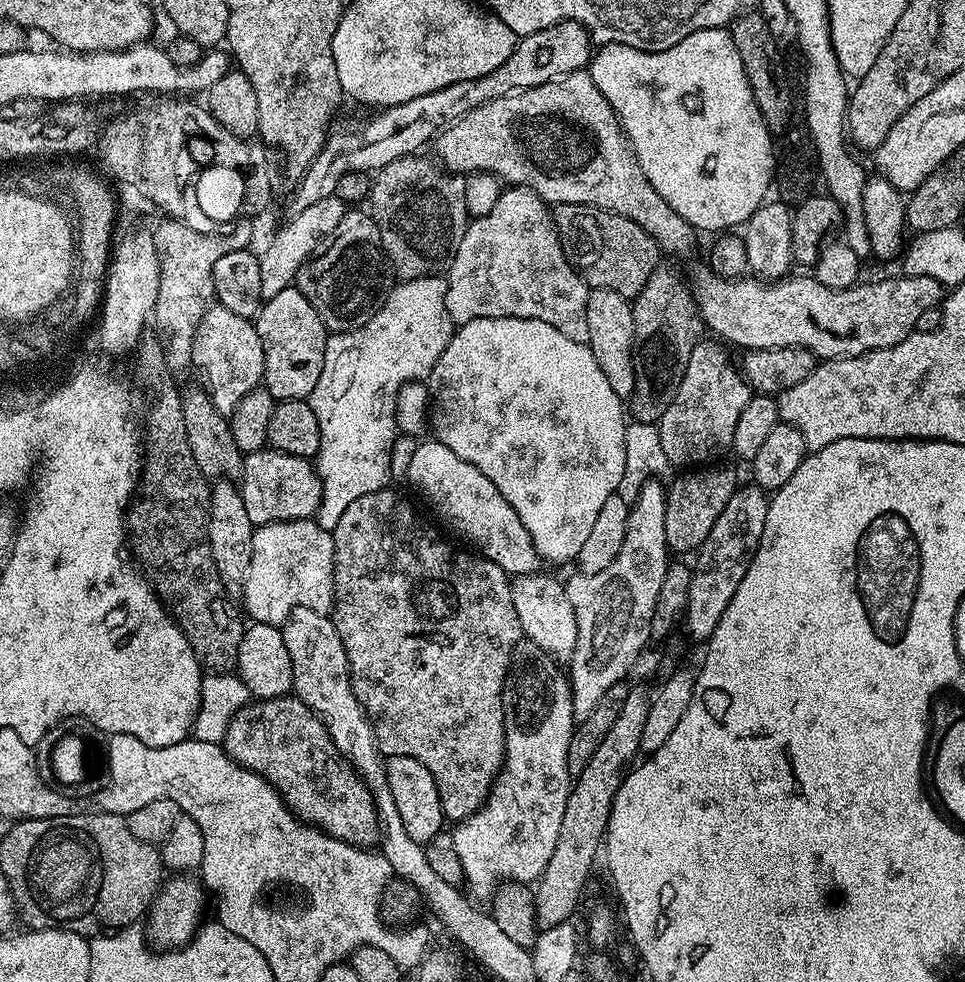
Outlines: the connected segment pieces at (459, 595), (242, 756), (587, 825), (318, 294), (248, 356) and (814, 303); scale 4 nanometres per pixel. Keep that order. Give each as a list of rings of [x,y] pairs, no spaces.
[[[389,486],[379,488],[374,494],[362,494],[362,498],[354,498],[350,507],[338,518],[338,526],[334,526],[332,541],[334,542],[334,590],[336,599],[330,613],[336,621],[338,638],[342,638],[342,646],[346,650],[346,658],[350,666],[350,682],[354,698],[362,706],[362,710],[368,715],[368,721],[376,735],[376,744],[380,747],[381,756],[405,756],[406,758],[418,758],[438,786],[438,798],[442,798],[442,810],[444,819],[448,822],[459,822],[467,816],[473,816],[485,800],[488,799],[488,791],[492,788],[500,769],[504,766],[504,707],[502,706],[502,694],[508,667],[512,661],[512,652],[522,639],[518,613],[514,611],[514,598],[512,597],[512,582],[507,572],[502,570],[494,562],[486,557],[473,554],[471,551],[459,552],[440,540],[432,540],[432,532],[424,528],[418,513],[412,509],[408,500],[403,500]]]
[[[294,694],[253,699],[238,709],[226,730],[222,747],[231,760],[269,780],[288,811],[304,823],[348,844],[377,843],[380,823],[372,792],[340,755],[320,717]]]
[[[635,686],[629,689],[626,701],[623,702],[606,738],[590,758],[582,774],[573,781],[558,832],[557,845],[546,864],[546,870],[533,889],[536,922],[541,929],[567,923],[572,918],[594,864],[594,856],[596,852],[599,853],[607,833],[614,798],[629,765],[635,761],[634,756],[639,755],[642,729],[646,724],[650,700],[648,690]]]
[[[360,210],[345,211],[342,222],[338,222],[338,226],[334,226],[334,230],[330,230],[330,234],[316,245],[315,252],[300,267],[300,273],[296,275],[294,281],[295,287],[299,288],[300,293],[308,299],[310,306],[318,310],[318,318],[322,318],[324,327],[332,334],[353,332],[355,328],[363,328],[364,324],[370,322],[370,318],[374,318],[374,314],[382,306],[390,287],[390,281],[388,281],[390,268],[386,263],[378,226],[367,211],[356,211]]]
[[[217,302],[213,303],[206,310],[202,322],[198,322],[198,330],[194,334],[192,368],[200,371],[199,383],[208,393],[212,405],[222,415],[231,417],[238,402],[242,402],[250,390],[261,387],[264,379],[262,338],[258,338],[255,323]]]
[[[701,266],[696,268],[690,275],[690,287],[692,289],[692,297],[696,299],[696,305],[700,311],[700,319],[703,327],[708,328],[719,338],[725,345],[737,344],[743,350],[751,350],[753,348],[805,348],[813,352],[821,361],[826,360],[841,360],[847,356],[860,356],[863,352],[873,352],[874,350],[882,350],[883,348],[893,348],[898,346],[898,342],[916,331],[916,323],[926,310],[931,308],[940,308],[942,301],[946,295],[945,285],[934,282],[934,278],[926,278],[925,276],[905,276],[897,274],[893,280],[876,280],[873,284],[864,284],[865,282],[857,282],[850,288],[843,288],[842,290],[834,290],[830,286],[822,286],[822,282],[818,282],[815,275],[808,274],[808,276],[794,276],[788,274],[781,279],[773,279],[769,282],[767,279],[759,278],[741,278],[739,280],[727,280],[718,274],[714,274],[711,268]]]

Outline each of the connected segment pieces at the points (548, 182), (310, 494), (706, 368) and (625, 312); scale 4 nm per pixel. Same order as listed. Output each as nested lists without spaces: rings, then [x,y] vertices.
[[[591,71],[571,72],[545,84],[494,98],[470,110],[462,119],[444,129],[435,141],[435,148],[439,163],[450,172],[489,172],[505,185],[537,192],[549,206],[585,204],[591,208],[603,208],[605,212],[613,212],[622,218],[630,218],[630,222],[638,222],[646,234],[655,238],[664,254],[673,252],[680,256],[692,248],[694,230],[658,194],[658,190],[650,186],[646,174],[642,174],[642,166],[638,166],[636,155],[628,145],[610,102],[606,102],[606,98],[602,98],[602,90],[594,86]]]
[[[275,450],[249,452],[243,457],[238,487],[253,526],[283,520],[311,520],[320,508],[322,486],[315,467],[305,457]]]
[[[701,342],[694,346],[678,392],[674,394],[670,406],[666,406],[666,414],[662,414],[658,425],[662,451],[669,465],[676,467],[677,464],[680,470],[707,465],[720,458],[715,456],[732,448],[738,418],[754,395],[754,389],[744,379],[741,369],[737,365],[735,368],[723,352],[725,349],[716,344]]]
[[[593,288],[586,302],[586,326],[590,326],[588,349],[598,358],[606,382],[621,398],[631,397],[634,386],[634,362],[632,361],[632,343],[634,342],[634,314],[629,297],[614,290]]]

